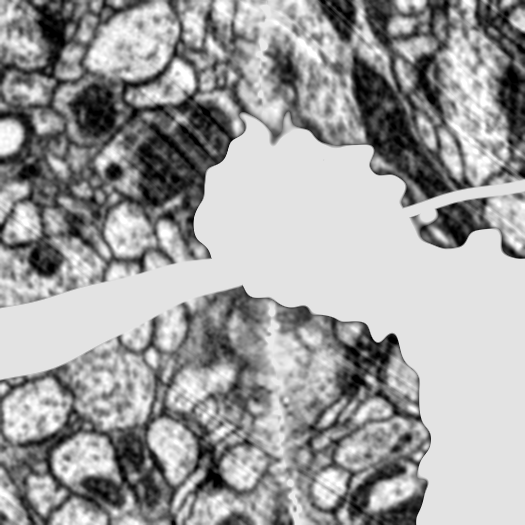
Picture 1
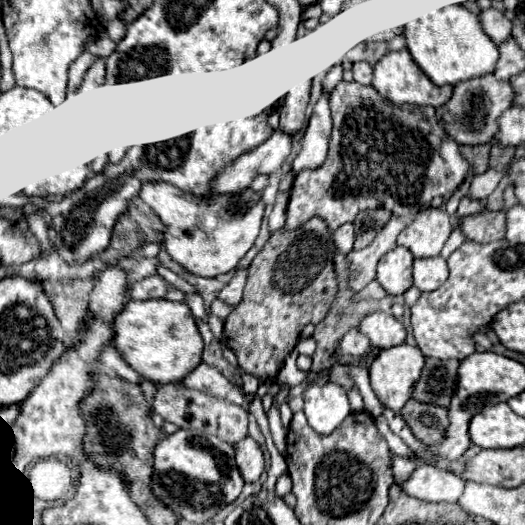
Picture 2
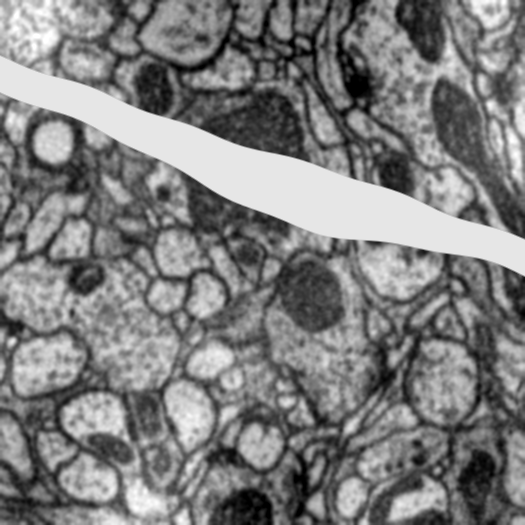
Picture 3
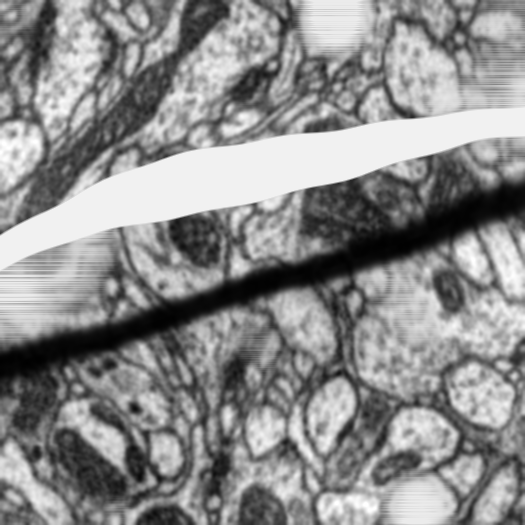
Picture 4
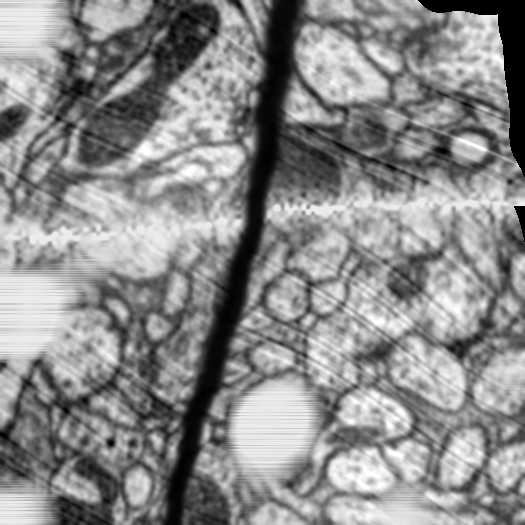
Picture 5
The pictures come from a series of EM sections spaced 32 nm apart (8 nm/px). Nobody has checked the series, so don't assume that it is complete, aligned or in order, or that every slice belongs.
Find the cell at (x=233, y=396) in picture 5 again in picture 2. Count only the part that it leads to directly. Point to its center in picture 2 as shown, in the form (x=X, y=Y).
(x=338, y=374)

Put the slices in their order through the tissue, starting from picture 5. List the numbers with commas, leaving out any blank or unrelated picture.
5, 2, 3, 1, 4

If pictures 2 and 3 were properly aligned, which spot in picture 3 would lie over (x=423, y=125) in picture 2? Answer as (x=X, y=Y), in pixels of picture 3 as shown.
(x=208, y=109)

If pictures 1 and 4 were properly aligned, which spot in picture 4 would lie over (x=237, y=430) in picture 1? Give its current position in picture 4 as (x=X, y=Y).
(x=274, y=388)

